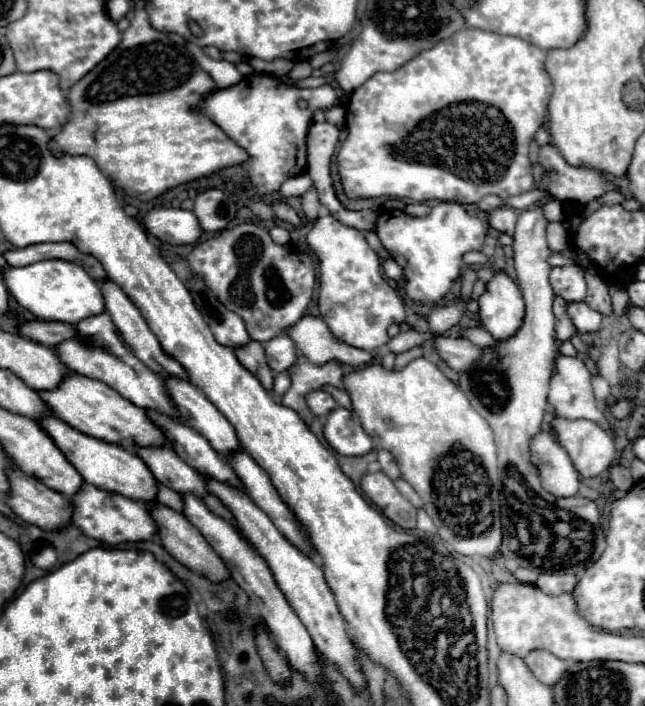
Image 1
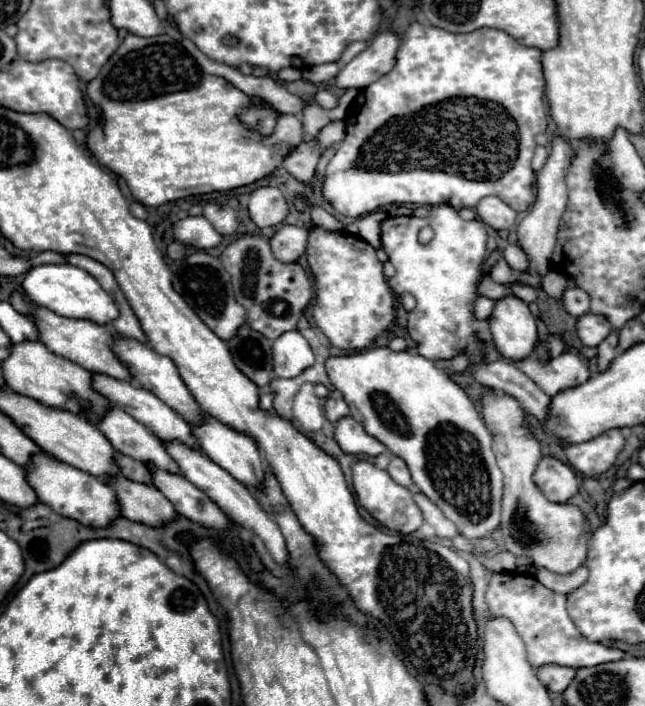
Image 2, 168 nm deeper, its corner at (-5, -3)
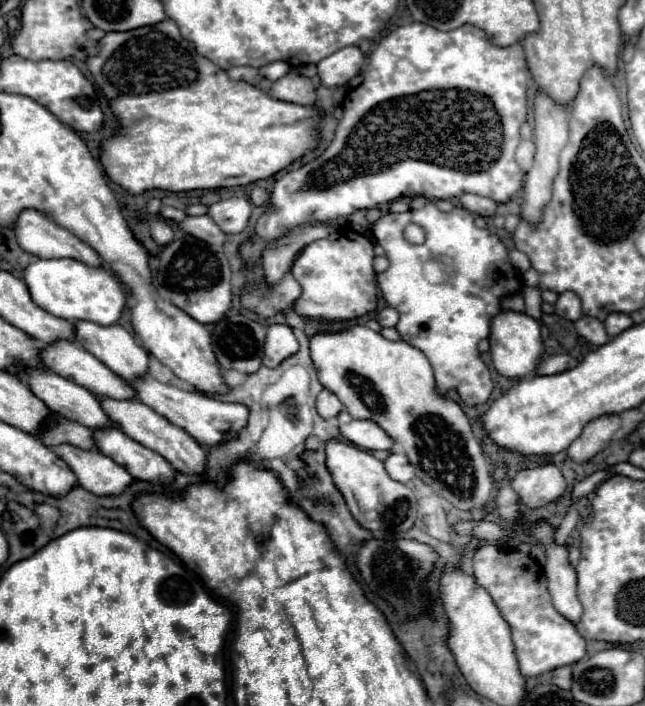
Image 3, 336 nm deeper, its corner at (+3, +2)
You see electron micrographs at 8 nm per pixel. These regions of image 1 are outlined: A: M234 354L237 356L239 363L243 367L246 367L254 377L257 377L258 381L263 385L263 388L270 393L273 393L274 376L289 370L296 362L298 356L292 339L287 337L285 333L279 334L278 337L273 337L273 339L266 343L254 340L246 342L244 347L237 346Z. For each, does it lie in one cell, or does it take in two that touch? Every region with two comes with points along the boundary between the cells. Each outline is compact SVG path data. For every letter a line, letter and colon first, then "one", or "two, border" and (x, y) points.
A: two, border (263, 343), (265, 360), (275, 374)

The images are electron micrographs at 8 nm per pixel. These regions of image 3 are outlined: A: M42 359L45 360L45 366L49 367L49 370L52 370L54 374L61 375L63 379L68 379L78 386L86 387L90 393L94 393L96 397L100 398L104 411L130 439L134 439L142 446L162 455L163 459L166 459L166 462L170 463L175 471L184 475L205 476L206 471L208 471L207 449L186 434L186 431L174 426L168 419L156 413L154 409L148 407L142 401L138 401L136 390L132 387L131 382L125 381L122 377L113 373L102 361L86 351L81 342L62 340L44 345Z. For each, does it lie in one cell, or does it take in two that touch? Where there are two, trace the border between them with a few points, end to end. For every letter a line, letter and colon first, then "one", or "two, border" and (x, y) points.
A: two, border (100, 398), (118, 400), (136, 400)

